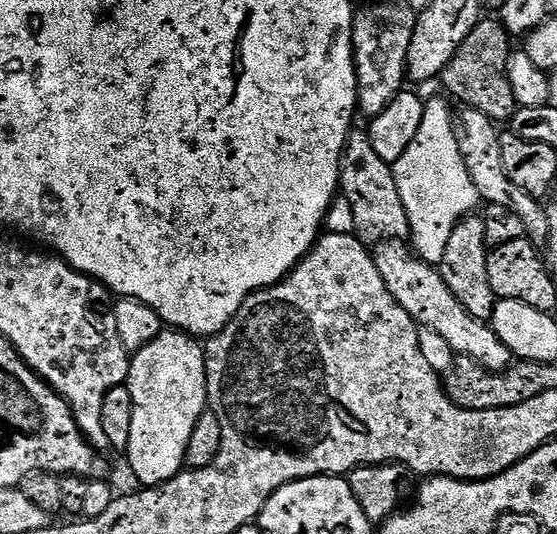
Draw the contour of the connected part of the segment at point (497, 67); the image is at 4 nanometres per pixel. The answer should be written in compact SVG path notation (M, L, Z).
M482 18L471 29L471 33L467 33L463 45L459 45L455 57L451 57L445 71L439 76L440 82L445 82L446 89L461 105L478 110L494 121L512 120L518 109L517 98L509 80L509 42L511 36L501 22L496 18Z

